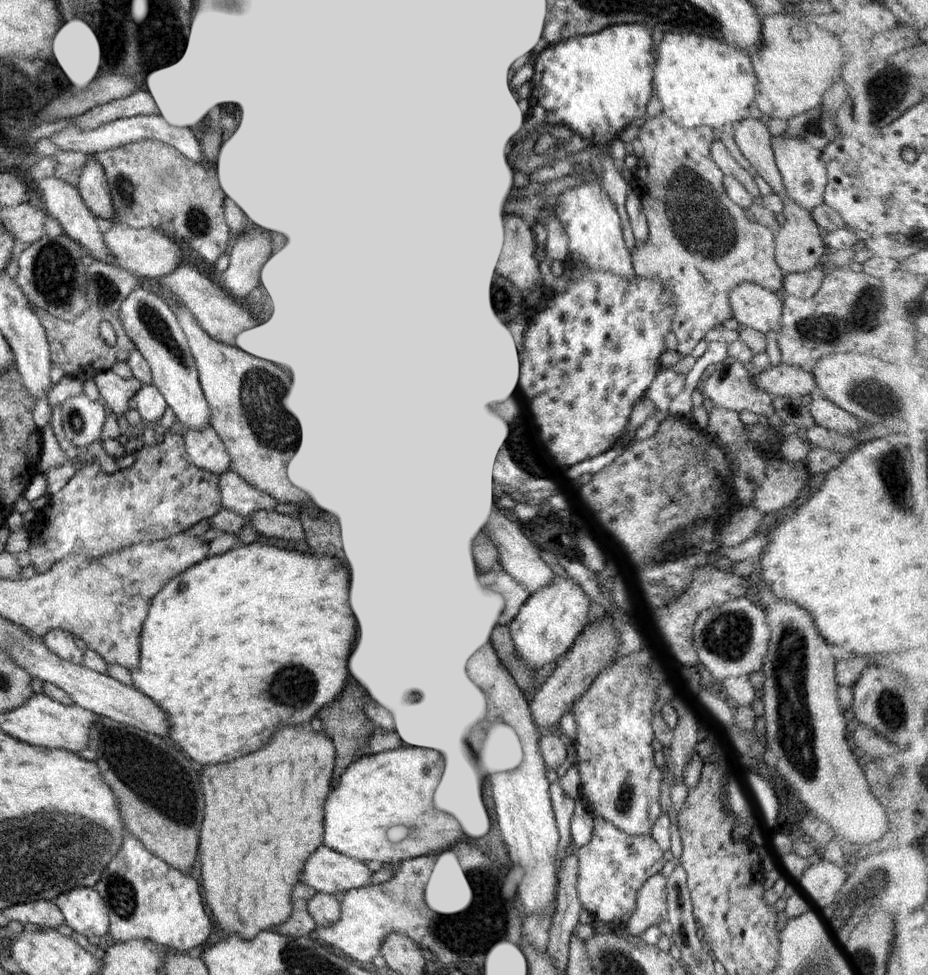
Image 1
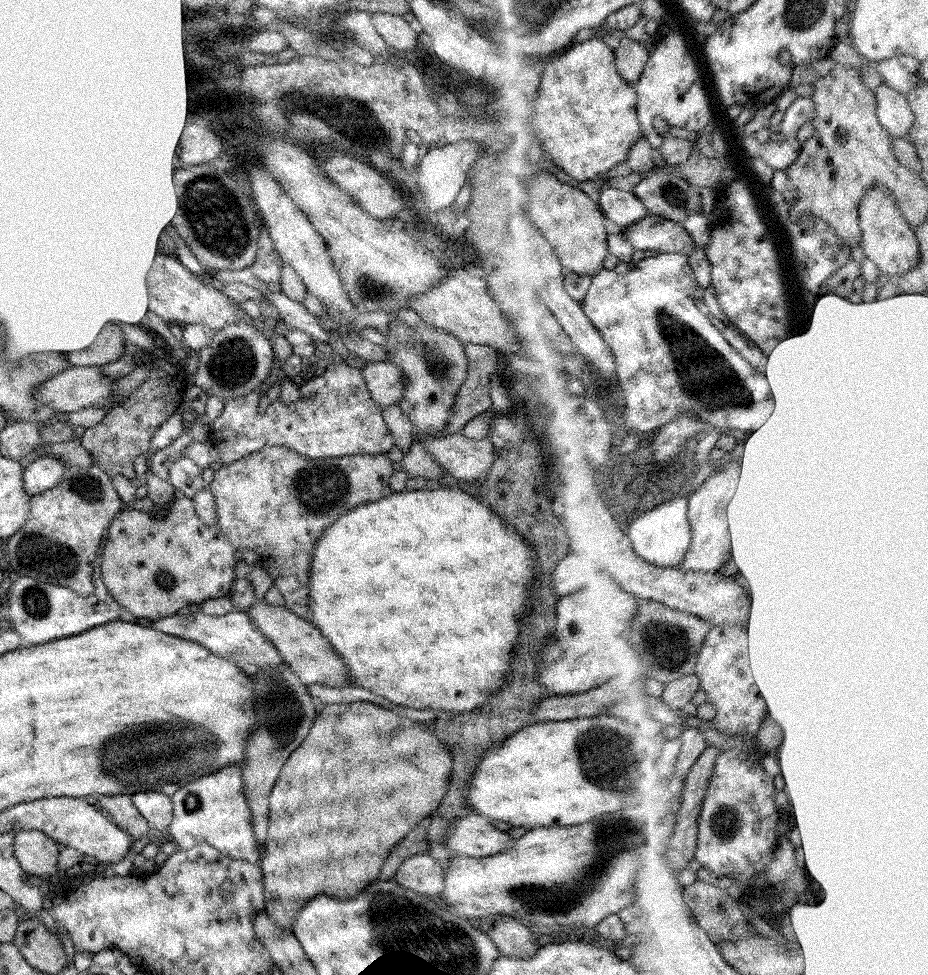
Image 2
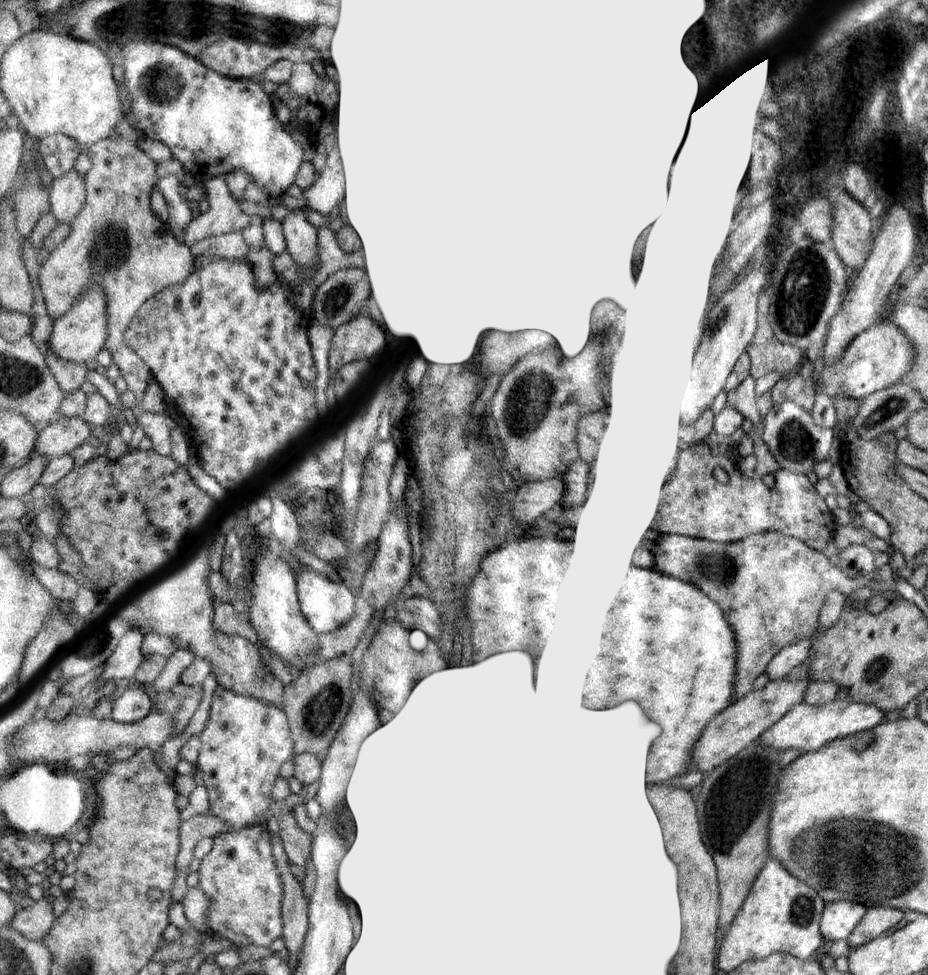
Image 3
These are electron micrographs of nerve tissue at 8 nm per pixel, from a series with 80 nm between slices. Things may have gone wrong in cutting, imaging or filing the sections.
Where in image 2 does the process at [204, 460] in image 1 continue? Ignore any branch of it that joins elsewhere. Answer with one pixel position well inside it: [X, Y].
[386, 385]

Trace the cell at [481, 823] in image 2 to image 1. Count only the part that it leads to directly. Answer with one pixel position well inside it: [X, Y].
[327, 870]

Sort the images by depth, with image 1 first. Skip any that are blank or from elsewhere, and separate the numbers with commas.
1, 3, 2

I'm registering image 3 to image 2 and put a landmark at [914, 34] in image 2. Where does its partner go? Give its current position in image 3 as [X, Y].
[49, 113]

